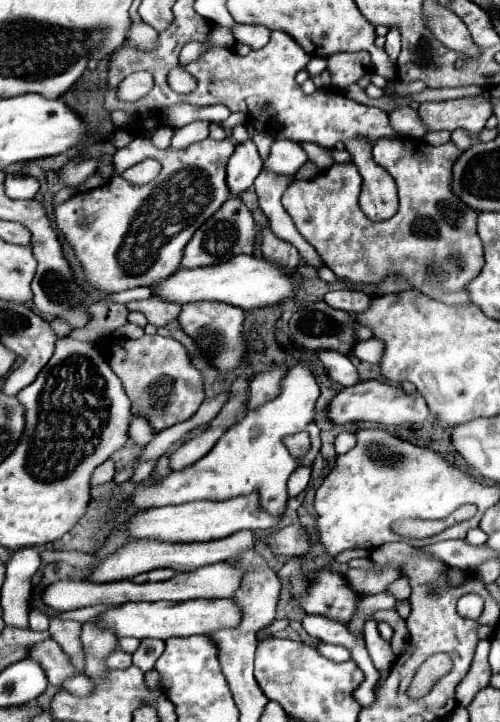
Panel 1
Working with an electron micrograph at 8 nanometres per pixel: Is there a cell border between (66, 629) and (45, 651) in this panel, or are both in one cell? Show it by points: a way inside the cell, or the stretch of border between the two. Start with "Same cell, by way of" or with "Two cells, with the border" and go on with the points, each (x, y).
Two cells, with the border (51, 637), (56, 642), (59, 642), (60, 646), (71, 655), (71, 661), (82, 672)

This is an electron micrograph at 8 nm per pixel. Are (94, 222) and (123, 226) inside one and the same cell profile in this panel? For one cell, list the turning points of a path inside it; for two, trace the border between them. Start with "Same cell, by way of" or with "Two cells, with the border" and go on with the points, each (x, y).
Same cell, by way of (108, 221)

